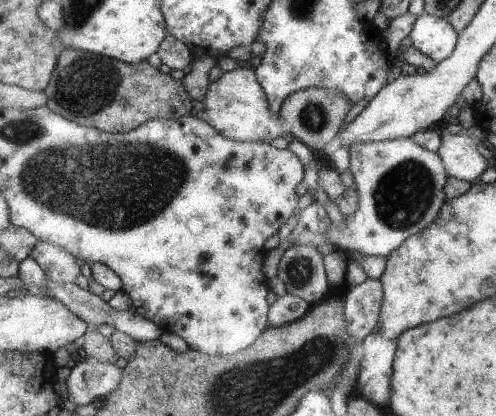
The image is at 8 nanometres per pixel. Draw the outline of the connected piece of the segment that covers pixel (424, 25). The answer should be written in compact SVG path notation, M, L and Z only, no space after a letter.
M421 12L410 34L415 48L437 63L448 59L455 52L459 36L452 22L427 12Z

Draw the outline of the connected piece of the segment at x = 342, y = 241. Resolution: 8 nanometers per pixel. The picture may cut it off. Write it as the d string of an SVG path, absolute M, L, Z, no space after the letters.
M396 138L383 142L353 142L348 146L351 154L350 172L354 177L354 186L359 192L359 210L353 216L346 216L343 226L331 224L331 230L325 234L334 249L343 252L363 252L365 255L389 256L417 232L423 232L429 224L433 224L448 200L445 184L450 174L445 168L443 158L438 152L425 150L415 140Z

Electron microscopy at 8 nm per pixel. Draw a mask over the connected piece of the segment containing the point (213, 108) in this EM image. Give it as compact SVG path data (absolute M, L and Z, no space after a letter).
M238 67L228 71L211 83L207 98L203 101L203 117L221 132L225 138L237 142L273 142L290 131L280 113L271 110L269 97L253 69Z

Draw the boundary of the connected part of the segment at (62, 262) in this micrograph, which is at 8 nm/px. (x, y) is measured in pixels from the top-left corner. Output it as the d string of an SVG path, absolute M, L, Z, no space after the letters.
M39 241L31 256L39 262L41 268L45 269L51 281L74 283L81 276L79 260L73 256L72 252L57 246L57 244Z

